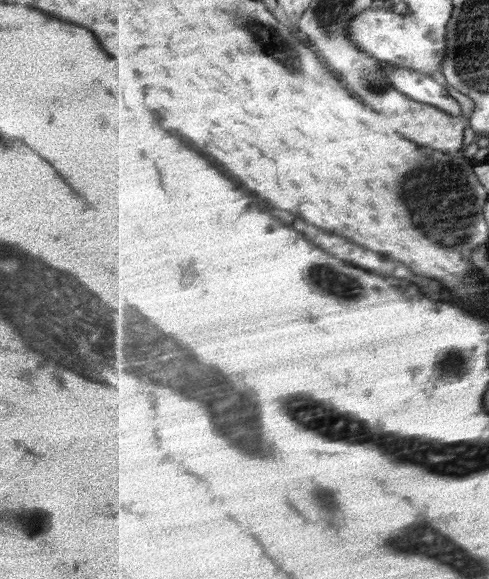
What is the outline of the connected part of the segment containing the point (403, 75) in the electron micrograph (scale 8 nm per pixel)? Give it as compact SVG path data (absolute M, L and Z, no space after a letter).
M386 63L389 68L389 80L396 89L408 94L412 99L435 105L453 116L464 115L463 105L449 92L447 86L438 83L427 73L410 68L401 68Z

